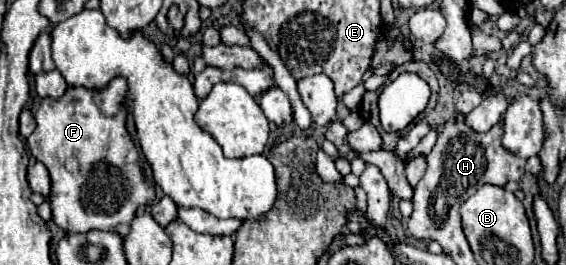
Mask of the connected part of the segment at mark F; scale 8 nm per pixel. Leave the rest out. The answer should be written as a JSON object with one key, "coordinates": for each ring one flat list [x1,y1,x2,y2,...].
{"coordinates":[[116,76,108,82,106,88,102,90,88,90,88,88,68,88,64,92,62,98,36,98,32,100,30,104,30,110,36,118,36,130,26,138,26,144,28,144,28,150,32,152,32,156,36,160,40,160,48,172,50,172,50,178,52,178,52,192,50,192,50,204,52,204,52,220,56,222,58,228,62,230,68,230,68,232,90,232,94,228,98,230,110,230,110,232,118,232,121,237,125,238,128,234,128,228,130,228,130,222,132,222,132,216,136,216,136,210,140,206,146,206,150,204,154,198,156,198,156,190,154,190,154,184,148,180,146,176,146,170,142,168,142,160,140,160,140,154,138,154,138,148,134,146,128,130,126,130,126,120,128,120,128,110,126,110,126,94,128,94,128,82,122,78,122,76]]}

